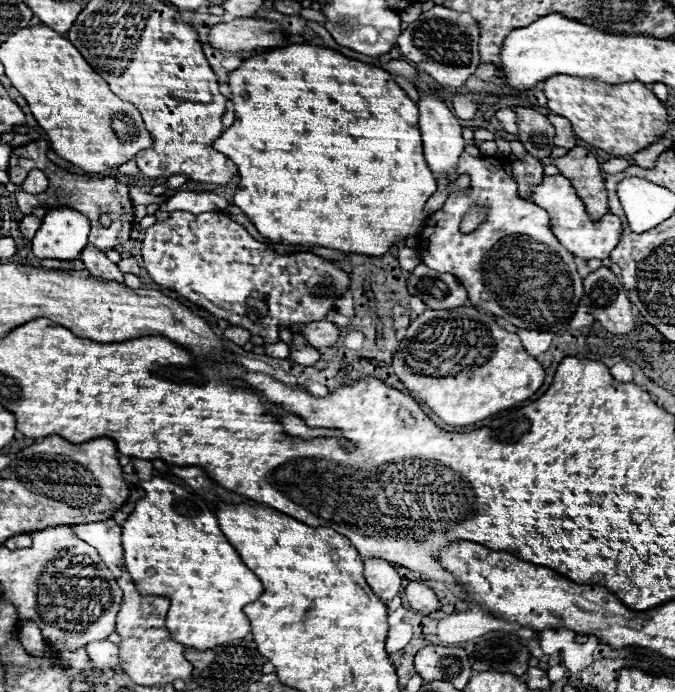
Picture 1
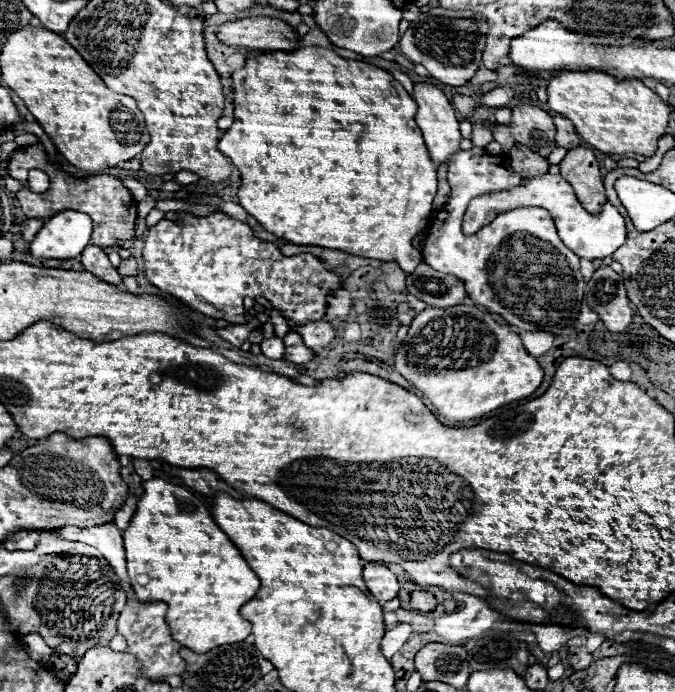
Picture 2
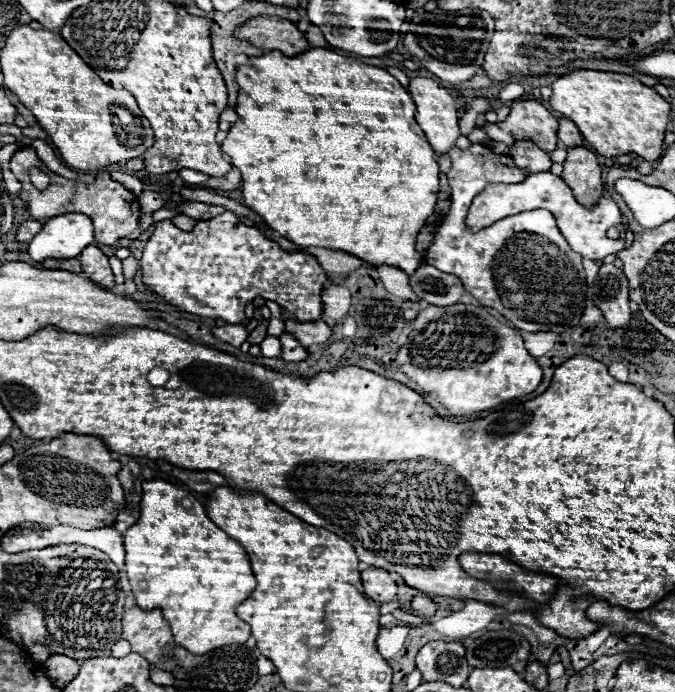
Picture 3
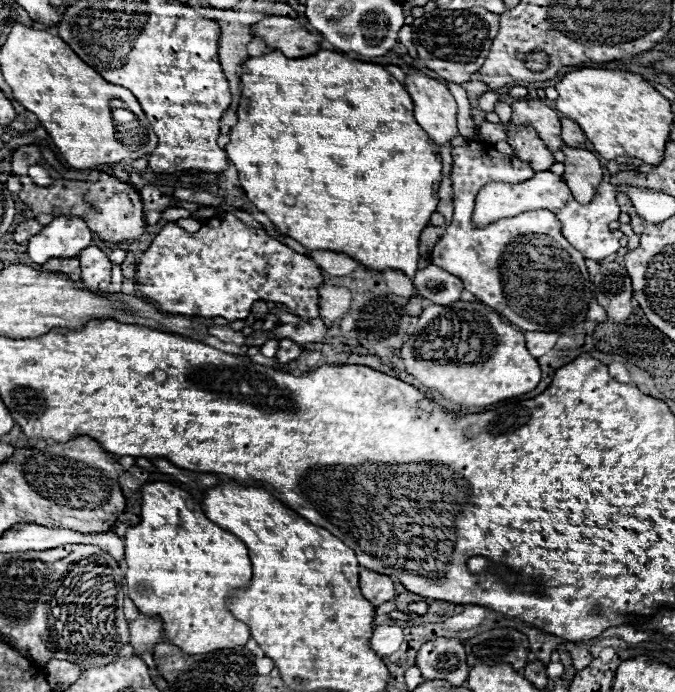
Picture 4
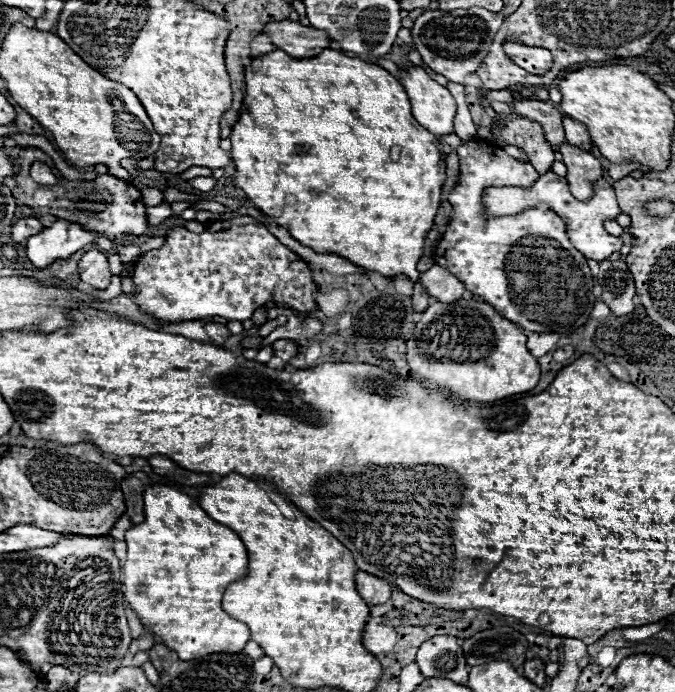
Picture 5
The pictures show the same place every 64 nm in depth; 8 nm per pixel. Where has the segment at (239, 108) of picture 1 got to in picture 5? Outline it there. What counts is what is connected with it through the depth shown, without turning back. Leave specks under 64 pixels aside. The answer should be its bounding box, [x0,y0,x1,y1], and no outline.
[232,48,446,282]

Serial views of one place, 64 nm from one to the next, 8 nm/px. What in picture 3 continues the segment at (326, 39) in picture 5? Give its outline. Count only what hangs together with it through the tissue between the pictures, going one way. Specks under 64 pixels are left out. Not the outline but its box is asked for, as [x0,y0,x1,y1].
[236,18,310,56]

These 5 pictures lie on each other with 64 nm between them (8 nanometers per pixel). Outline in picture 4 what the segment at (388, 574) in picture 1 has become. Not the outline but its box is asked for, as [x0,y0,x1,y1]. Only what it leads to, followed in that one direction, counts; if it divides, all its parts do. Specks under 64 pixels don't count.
[360,570,394,606]

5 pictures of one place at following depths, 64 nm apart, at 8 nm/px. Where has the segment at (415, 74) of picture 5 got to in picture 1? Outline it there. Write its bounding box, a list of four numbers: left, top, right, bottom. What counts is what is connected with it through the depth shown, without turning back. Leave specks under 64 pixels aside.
[418,94,464,178]

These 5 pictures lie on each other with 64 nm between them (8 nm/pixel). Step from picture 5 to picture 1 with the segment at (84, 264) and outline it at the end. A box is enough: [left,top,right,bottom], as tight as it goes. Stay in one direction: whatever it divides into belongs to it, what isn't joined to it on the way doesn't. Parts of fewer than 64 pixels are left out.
[80,246,124,282]

